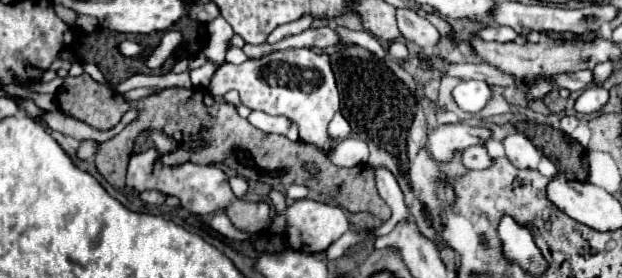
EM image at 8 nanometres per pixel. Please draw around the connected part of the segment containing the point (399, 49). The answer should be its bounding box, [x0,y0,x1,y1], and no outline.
[387,41,409,61]

